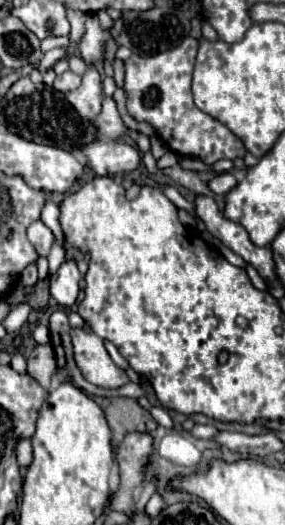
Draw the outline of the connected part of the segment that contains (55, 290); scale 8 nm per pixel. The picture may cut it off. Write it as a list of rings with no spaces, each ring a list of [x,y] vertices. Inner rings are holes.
[[[74,260],[64,262],[58,272],[50,278],[50,294],[62,308],[70,308],[76,304],[78,292],[80,292],[80,280],[82,274],[78,272],[78,266]]]

